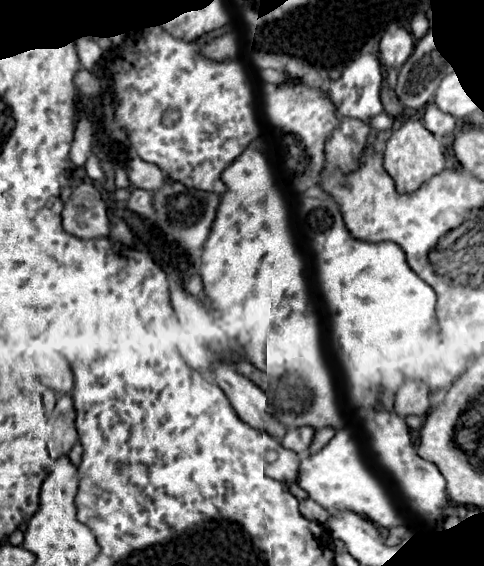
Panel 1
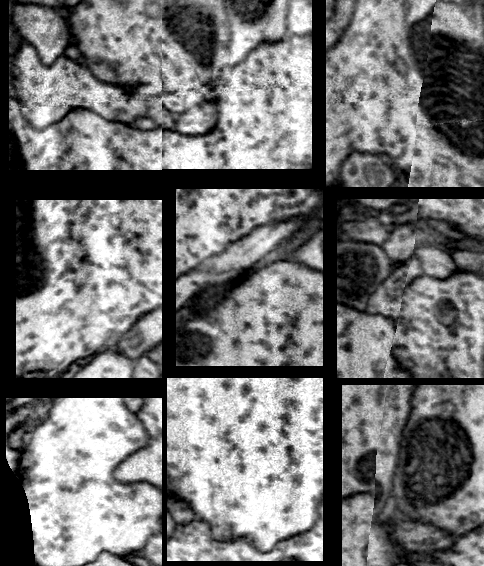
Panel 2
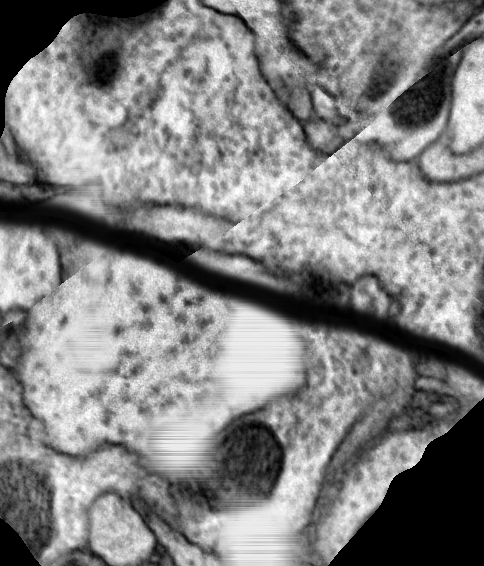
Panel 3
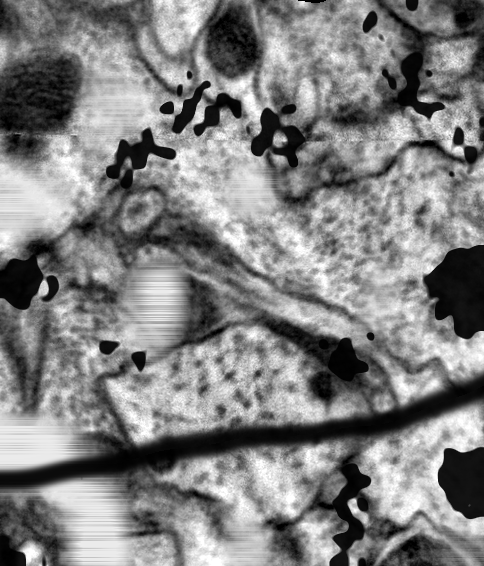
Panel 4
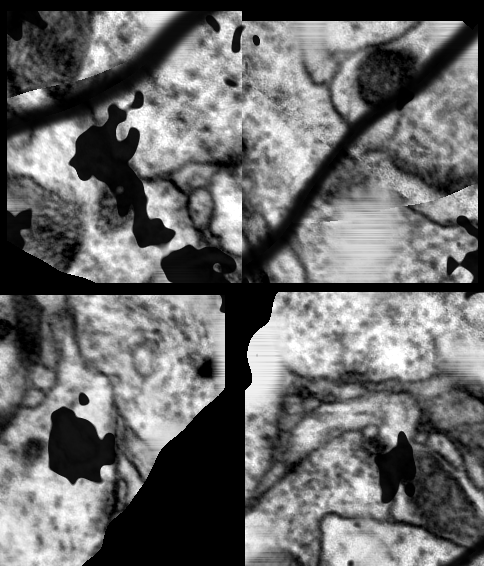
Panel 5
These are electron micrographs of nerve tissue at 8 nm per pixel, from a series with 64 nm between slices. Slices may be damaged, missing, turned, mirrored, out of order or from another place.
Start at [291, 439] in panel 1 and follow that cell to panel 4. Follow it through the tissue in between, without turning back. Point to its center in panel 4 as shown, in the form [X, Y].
[382, 403]

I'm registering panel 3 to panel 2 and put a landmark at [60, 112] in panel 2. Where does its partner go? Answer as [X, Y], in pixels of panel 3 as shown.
[226, 8]

